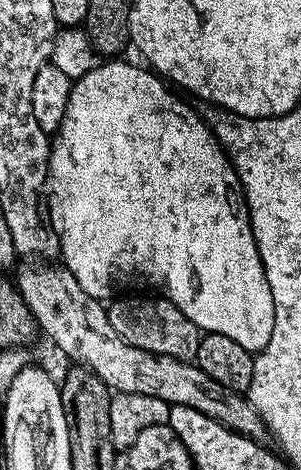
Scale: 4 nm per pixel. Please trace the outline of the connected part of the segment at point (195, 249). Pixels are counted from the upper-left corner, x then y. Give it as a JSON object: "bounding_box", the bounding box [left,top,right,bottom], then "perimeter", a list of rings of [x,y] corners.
{"bounding_box":[46,58,274,354],"perimeter":[[[114,58],[109,62],[99,63],[97,68],[93,68],[91,72],[85,72],[78,80],[71,83],[68,110],[64,110],[64,122],[60,122],[57,132],[52,136],[50,172],[46,176],[46,191],[50,221],[58,236],[61,263],[76,278],[84,294],[92,294],[92,298],[106,302],[118,294],[113,294],[113,292],[118,292],[129,284],[147,284],[148,287],[158,291],[155,293],[170,300],[203,333],[224,334],[224,338],[232,338],[232,342],[240,342],[244,350],[257,354],[264,346],[268,346],[272,338],[274,303],[272,290],[268,286],[268,278],[264,274],[264,262],[260,258],[252,234],[246,195],[238,180],[236,170],[230,159],[226,157],[222,143],[214,137],[214,132],[206,124],[205,119],[199,113],[197,116],[181,100],[183,97],[172,90],[167,81],[151,71],[149,67],[137,68],[136,65],[125,64],[124,61],[125,59],[122,58]]]}

